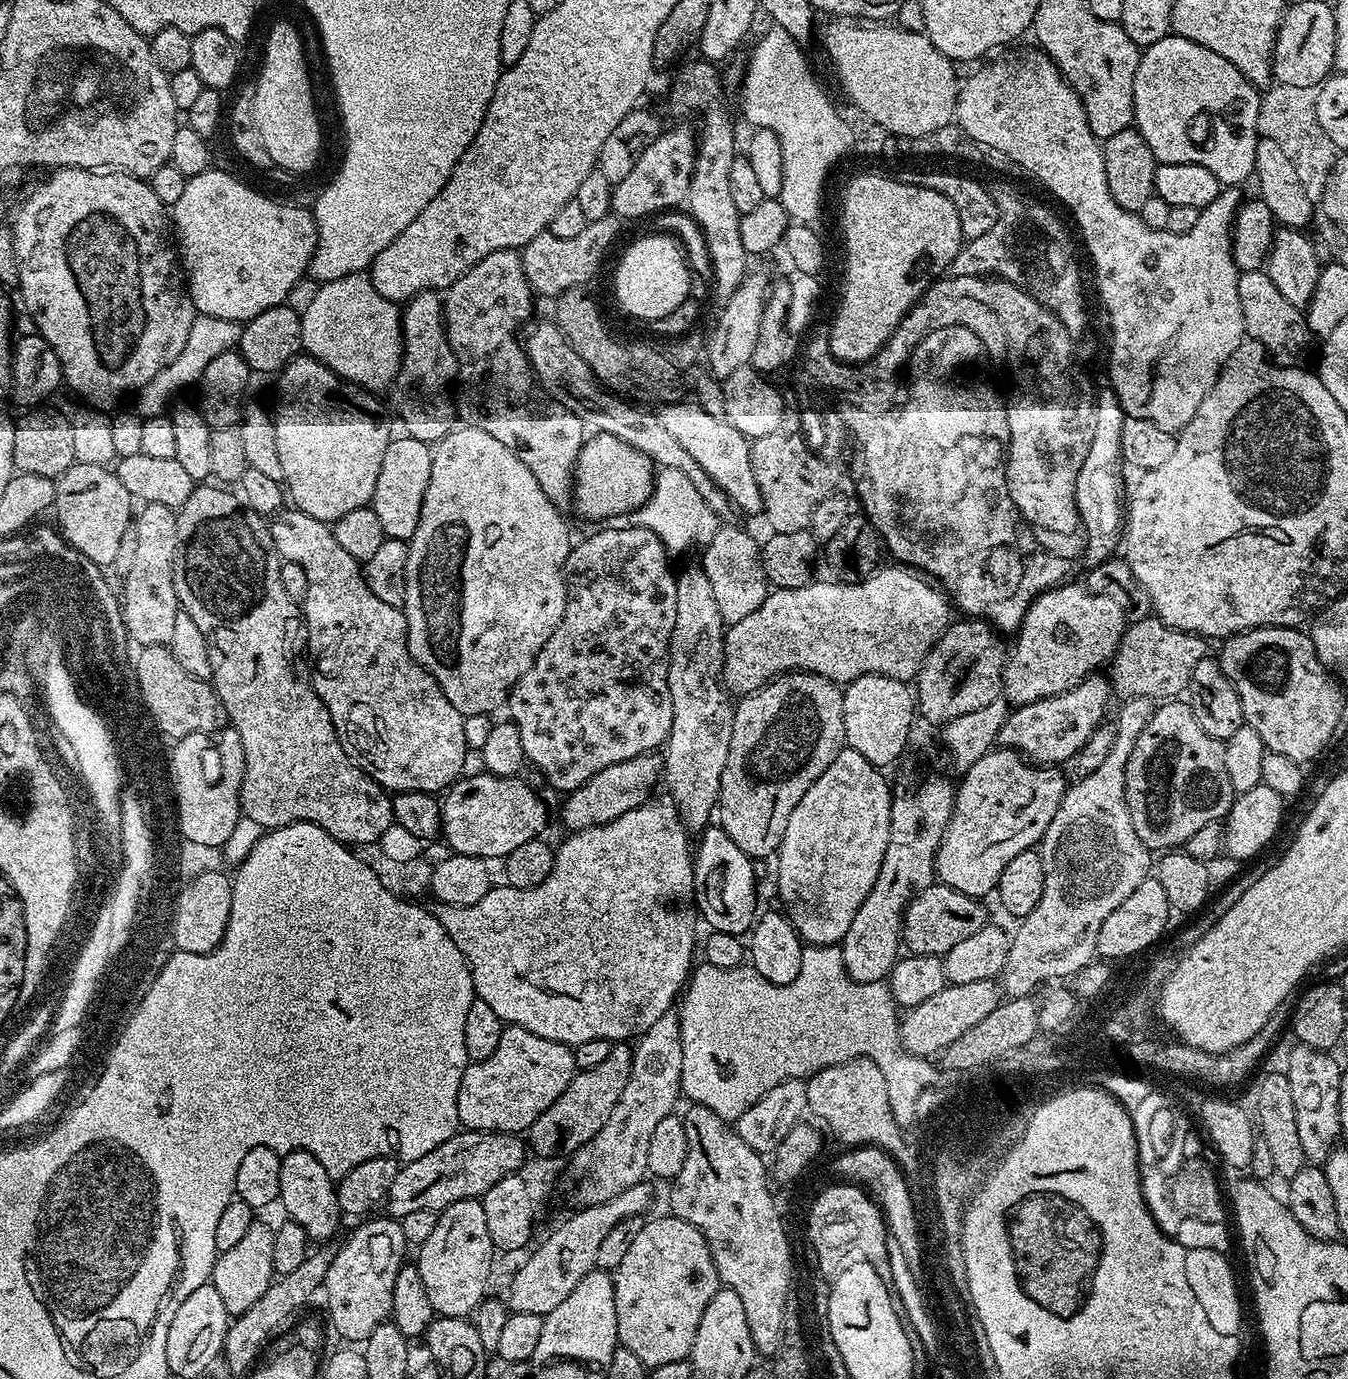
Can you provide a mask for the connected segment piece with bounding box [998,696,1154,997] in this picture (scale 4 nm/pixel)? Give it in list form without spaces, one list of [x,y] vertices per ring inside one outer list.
[[[1129,696],[1121,704],[1124,705],[1121,706],[1116,720],[1114,719],[1116,737],[1114,738],[1114,747],[1111,748],[1110,755],[1102,761],[1102,766],[1098,766],[1098,770],[1094,770],[1094,774],[1086,774],[1086,778],[1069,783],[1065,787],[1060,808],[1054,814],[1054,818],[1050,822],[1043,840],[1038,845],[1038,851],[1042,858],[1042,870],[1044,871],[1042,898],[1038,898],[1038,906],[1034,910],[1030,910],[1030,914],[1019,921],[1020,933],[1017,936],[1013,935],[1011,937],[1008,945],[1008,957],[998,977],[1003,991],[1009,997],[1032,996],[1035,993],[1035,988],[1046,980],[1052,980],[1048,982],[1056,982],[1059,981],[1056,980],[1059,976],[1075,977],[1076,973],[1081,972],[1087,964],[1093,963],[1094,957],[1097,955],[1096,943],[1098,942],[1098,930],[1102,930],[1102,922],[1106,922],[1106,918],[1110,918],[1110,914],[1114,914],[1114,910],[1118,910],[1118,906],[1122,906],[1122,902],[1126,902],[1126,898],[1130,898],[1130,894],[1134,894],[1134,890],[1138,890],[1138,886],[1143,880],[1149,879],[1150,869],[1154,864],[1154,856],[1142,842],[1142,838],[1138,838],[1138,834],[1134,834],[1134,822],[1130,822],[1130,810],[1128,809],[1124,791],[1126,790],[1126,762],[1130,762],[1130,754],[1134,750],[1134,742],[1138,742],[1138,734],[1142,734],[1146,722],[1150,722],[1154,711],[1154,704],[1146,696]]]

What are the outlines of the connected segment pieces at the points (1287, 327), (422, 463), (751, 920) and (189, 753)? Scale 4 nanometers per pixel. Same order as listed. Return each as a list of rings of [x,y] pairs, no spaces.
[[[1267,271],[1241,272],[1238,278],[1238,302],[1242,306],[1245,337],[1257,340],[1265,352],[1276,358],[1284,358],[1280,356],[1300,356],[1307,350],[1310,333],[1305,313],[1295,308],[1278,291],[1278,286],[1270,282]]]
[[[407,434],[397,435],[388,441],[386,454],[382,454],[382,470],[378,470],[378,482],[374,486],[370,505],[374,514],[378,514],[387,539],[408,542],[411,541],[414,530],[418,530],[426,486],[430,486],[431,465],[432,448],[428,442],[418,441]]]
[[[709,826],[699,833],[697,842],[694,844],[694,859],[692,869],[694,870],[694,886],[696,887],[696,907],[699,915],[709,925],[711,931],[722,934],[734,934],[743,937],[756,923],[758,907],[756,908],[756,872],[752,869],[753,857],[747,856],[738,846],[734,846],[734,841],[726,830],[719,826]]]
[[[217,727],[211,732],[184,734],[172,745],[170,775],[176,813],[182,836],[199,845],[223,849],[237,825],[240,811],[240,787],[244,781],[244,747],[235,728]]]

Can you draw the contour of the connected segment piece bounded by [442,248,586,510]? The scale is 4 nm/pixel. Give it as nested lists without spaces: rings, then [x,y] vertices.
[[[511,248],[498,250],[494,254],[486,254],[486,258],[482,258],[482,262],[478,262],[470,270],[466,270],[466,274],[462,274],[462,278],[455,280],[443,293],[445,336],[449,340],[450,349],[453,350],[454,358],[457,360],[457,366],[459,368],[458,376],[460,381],[458,391],[454,396],[455,411],[458,413],[459,419],[463,421],[465,425],[477,428],[478,430],[486,430],[486,434],[491,434],[492,437],[498,438],[498,442],[502,442],[502,446],[506,446],[506,450],[514,450],[514,454],[518,454],[518,459],[526,465],[526,470],[530,470],[530,474],[534,474],[534,478],[538,478],[538,486],[542,486],[542,494],[546,494],[546,498],[550,498],[550,502],[556,505],[557,508],[564,510],[567,509],[566,506],[569,507],[572,499],[572,472],[576,469],[576,459],[580,453],[580,447],[584,444],[586,439],[586,425],[583,420],[577,418],[576,413],[558,403],[558,401],[541,386],[539,380],[537,380],[534,373],[532,373],[532,367],[528,361],[528,355],[524,353],[524,345],[522,343],[522,329],[533,319],[533,317],[531,318],[532,300],[534,301],[534,293],[530,282],[526,278],[526,270],[522,270],[520,252]]]

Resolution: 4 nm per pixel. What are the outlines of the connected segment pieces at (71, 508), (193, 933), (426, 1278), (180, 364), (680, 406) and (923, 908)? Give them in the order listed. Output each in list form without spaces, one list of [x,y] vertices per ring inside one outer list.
[[[71,464],[69,468],[56,480],[56,512],[55,527],[60,536],[68,542],[73,549],[77,548],[79,555],[89,564],[105,564],[111,566],[118,554],[118,546],[122,543],[122,534],[126,534],[126,526],[134,523],[134,498],[118,482],[115,471],[111,467],[102,465]]]
[[[221,870],[198,874],[193,880],[187,881],[176,894],[175,908],[172,916],[172,936],[175,947],[190,954],[206,954],[220,947],[226,934],[226,926],[230,922],[230,906],[232,905],[232,880],[229,873]]]
[[[473,1198],[454,1202],[438,1215],[438,1226],[434,1226],[430,1238],[419,1245],[420,1257],[414,1260],[418,1274],[422,1278],[422,1286],[426,1286],[426,1298],[430,1298],[430,1306],[436,1316],[471,1317],[481,1300],[489,1291],[488,1279],[492,1276],[492,1239],[490,1230],[486,1230],[486,1210],[482,1210],[480,1200]]]
[[[197,313],[194,326],[191,327],[190,335],[181,354],[178,354],[178,358],[164,367],[150,382],[139,389],[136,396],[138,398],[137,412],[145,418],[163,415],[169,407],[168,402],[172,396],[190,384],[195,385],[205,372],[206,366],[214,358],[224,352],[235,349],[241,343],[242,328],[243,325],[237,320],[214,318],[213,315]]]
[[[673,402],[659,409],[662,426],[666,426],[666,431],[686,449],[686,454],[690,454],[690,458],[694,458],[694,462],[698,462],[706,474],[710,474],[710,478],[727,493],[733,505],[740,506],[744,512],[759,513],[764,503],[758,482],[754,482],[749,437],[734,430],[734,426],[724,416],[708,414],[695,402],[684,403]]]
[[[934,882],[917,892],[908,902],[904,910],[902,925],[902,944],[914,956],[947,956],[958,942],[970,938],[989,923],[990,916],[984,909],[983,899],[962,894],[962,890],[954,890],[950,886]]]

